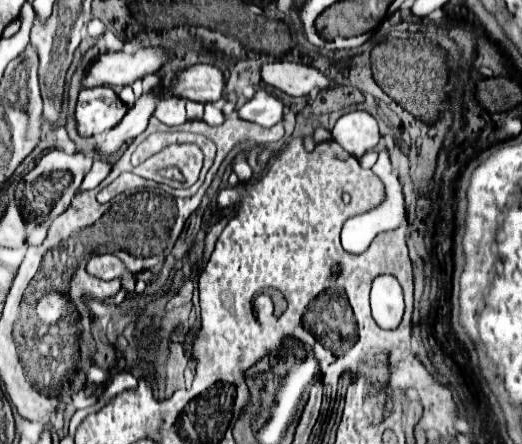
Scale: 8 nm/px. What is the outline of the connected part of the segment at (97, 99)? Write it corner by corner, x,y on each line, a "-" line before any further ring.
109,86
83,88
75,108
77,128
83,136
93,136
117,126
127,108

